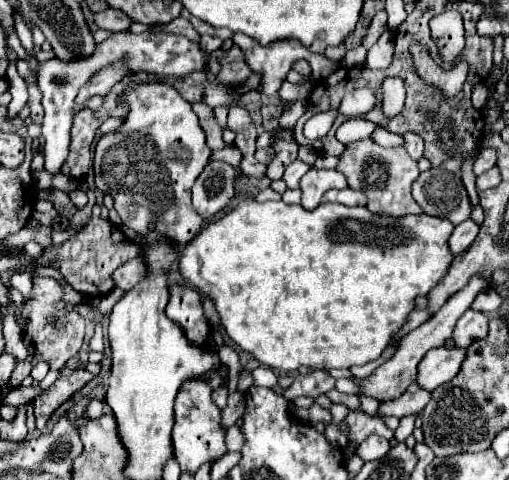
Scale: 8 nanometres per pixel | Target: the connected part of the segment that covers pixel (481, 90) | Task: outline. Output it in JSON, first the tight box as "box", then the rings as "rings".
{"box":[472,83,488,109],"rings":[[[478,83],[478,85],[472,87],[472,105],[476,109],[482,109],[484,107],[486,97],[488,97],[488,85],[486,83]]]}

